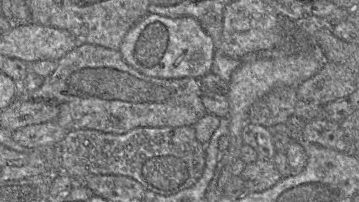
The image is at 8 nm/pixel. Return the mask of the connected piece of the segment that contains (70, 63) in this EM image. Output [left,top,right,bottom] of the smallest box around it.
[19,44,207,134]

